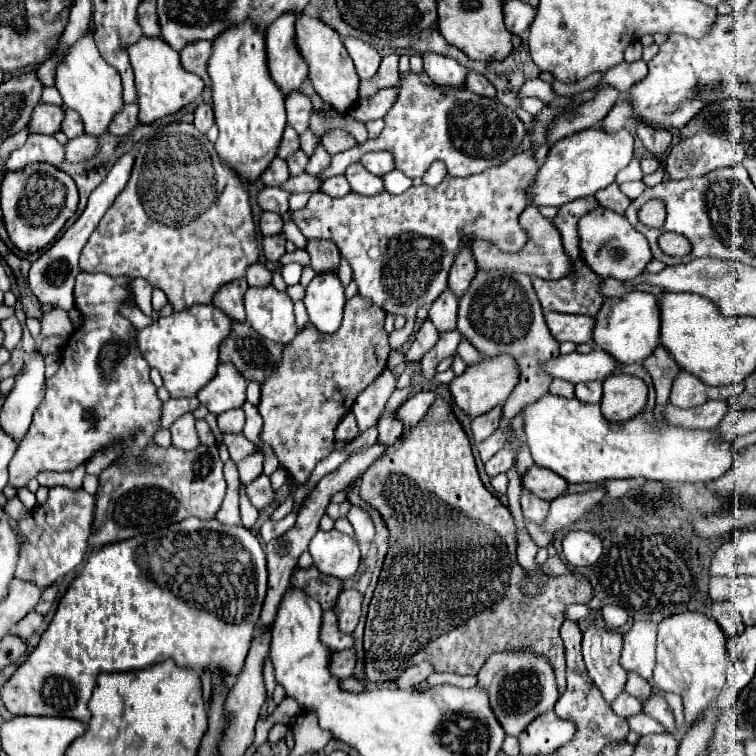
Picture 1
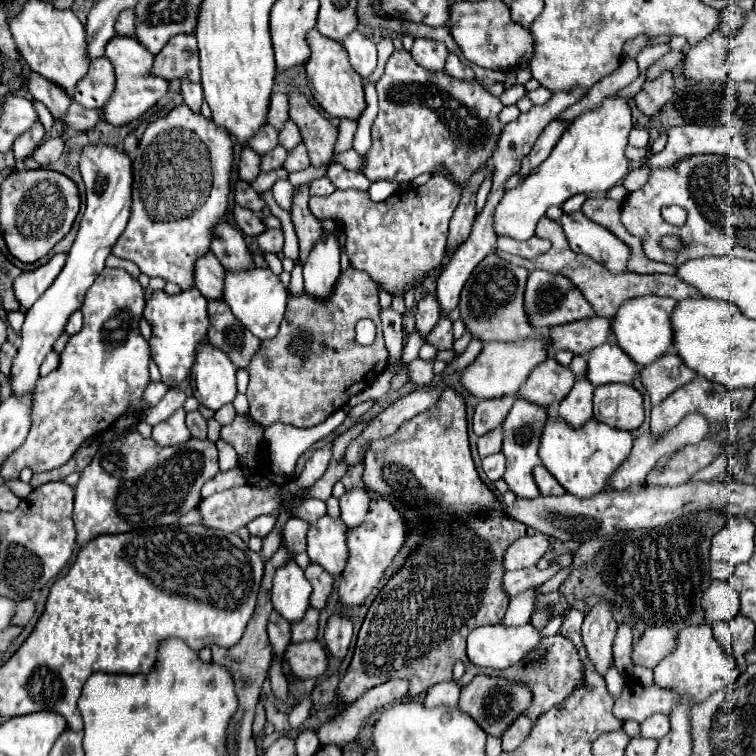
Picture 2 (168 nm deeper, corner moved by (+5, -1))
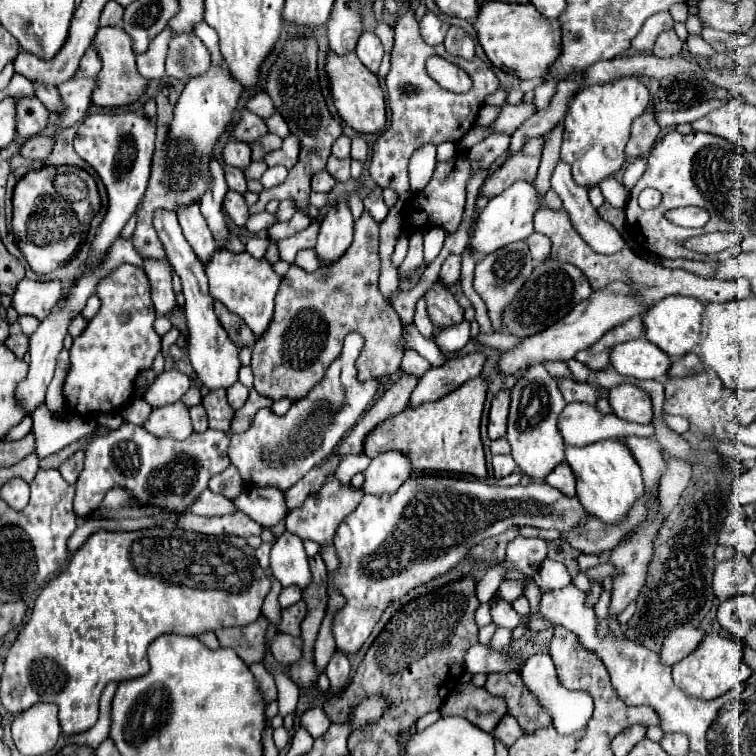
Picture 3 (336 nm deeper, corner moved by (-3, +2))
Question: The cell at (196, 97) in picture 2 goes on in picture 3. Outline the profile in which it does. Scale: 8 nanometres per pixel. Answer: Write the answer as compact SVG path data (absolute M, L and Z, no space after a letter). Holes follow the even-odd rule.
M182 32L172 36L166 58L168 76L188 80L190 76L198 76L200 72L204 72L208 64L210 64L210 52L196 34Z

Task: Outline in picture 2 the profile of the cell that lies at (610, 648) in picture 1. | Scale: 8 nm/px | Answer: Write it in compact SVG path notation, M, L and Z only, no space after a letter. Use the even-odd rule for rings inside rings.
M598 603L586 615L582 623L582 643L586 647L588 659L594 663L596 673L602 677L614 663L612 643L616 637L616 621L612 617L608 603Z

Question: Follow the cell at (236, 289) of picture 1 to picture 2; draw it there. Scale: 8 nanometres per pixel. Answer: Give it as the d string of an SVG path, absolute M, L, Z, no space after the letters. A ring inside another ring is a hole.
M208 253L200 263L196 263L196 283L194 287L206 297L206 299L222 299L224 291L224 267L220 261Z

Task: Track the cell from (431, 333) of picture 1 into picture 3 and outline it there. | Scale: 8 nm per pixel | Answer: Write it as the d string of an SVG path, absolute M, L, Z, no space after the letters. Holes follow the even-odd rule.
M450 254L450 256L444 260L444 264L442 264L440 282L442 282L444 286L448 286L448 284L458 282L458 278L460 278L460 256Z

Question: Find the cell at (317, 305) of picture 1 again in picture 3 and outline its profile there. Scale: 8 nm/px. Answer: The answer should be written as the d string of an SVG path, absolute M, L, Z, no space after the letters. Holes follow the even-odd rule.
M346 200L334 202L320 224L320 234L316 242L316 254L322 260L322 264L338 260L348 250L348 246L352 244L352 232L354 220L348 202Z

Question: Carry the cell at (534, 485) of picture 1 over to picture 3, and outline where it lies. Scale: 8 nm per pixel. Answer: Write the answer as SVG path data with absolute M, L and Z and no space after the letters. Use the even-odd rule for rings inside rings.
M560 462L560 464L546 476L546 482L548 482L550 486L554 486L556 490L560 490L564 496L570 496L570 498L576 496L576 478L574 478L572 468L570 468L566 462Z

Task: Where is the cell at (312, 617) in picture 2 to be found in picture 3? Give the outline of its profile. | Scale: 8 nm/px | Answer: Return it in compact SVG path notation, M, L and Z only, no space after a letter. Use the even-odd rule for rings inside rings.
M304 600L280 610L280 620L278 620L276 628L290 636L300 636L300 620L304 618L304 612L306 612Z

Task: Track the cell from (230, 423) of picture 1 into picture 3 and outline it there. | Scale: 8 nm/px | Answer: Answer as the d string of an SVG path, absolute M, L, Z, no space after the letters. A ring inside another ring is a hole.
M242 382L232 384L232 388L228 388L226 392L228 392L228 402L232 404L232 408L238 410L244 406L244 400L248 398L248 388Z

